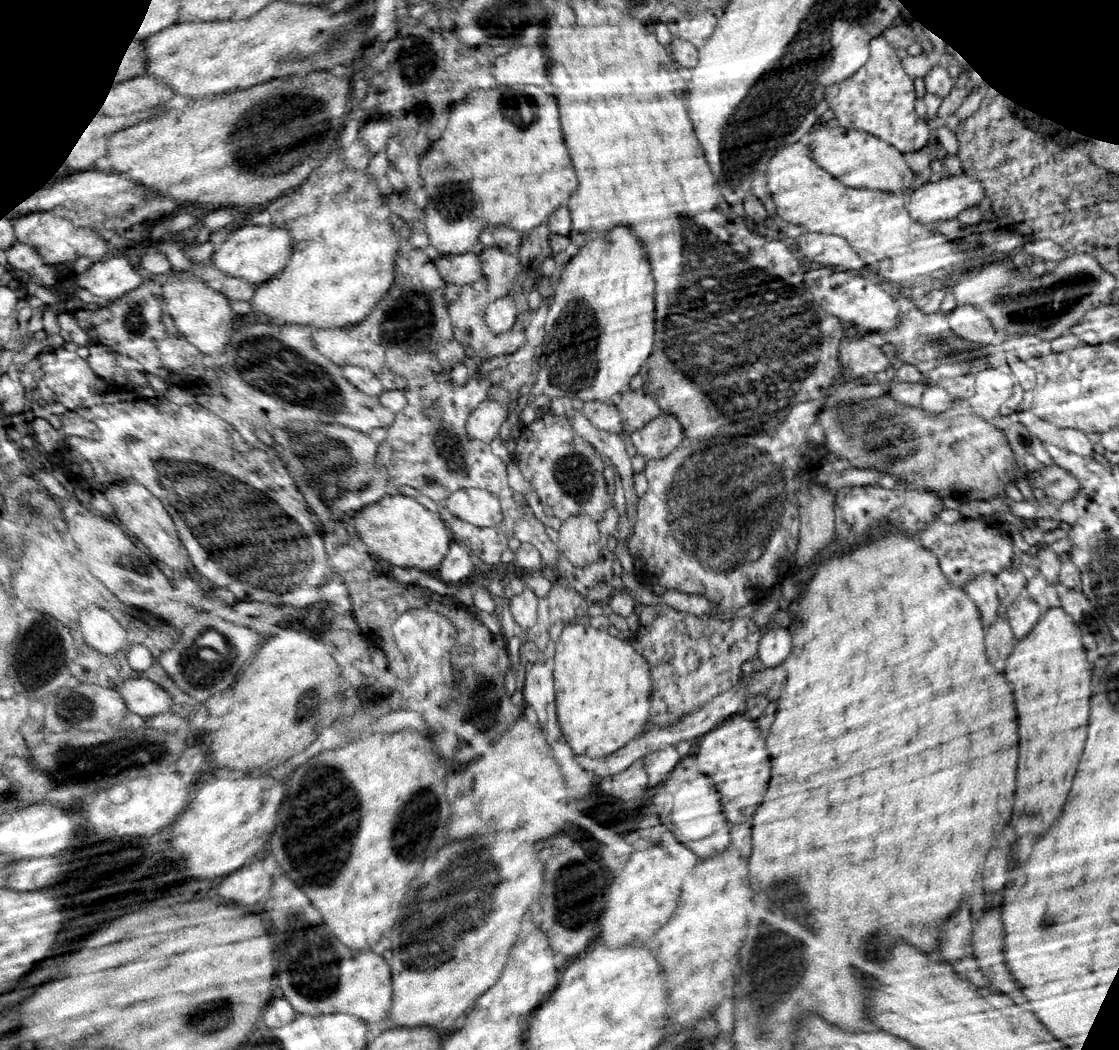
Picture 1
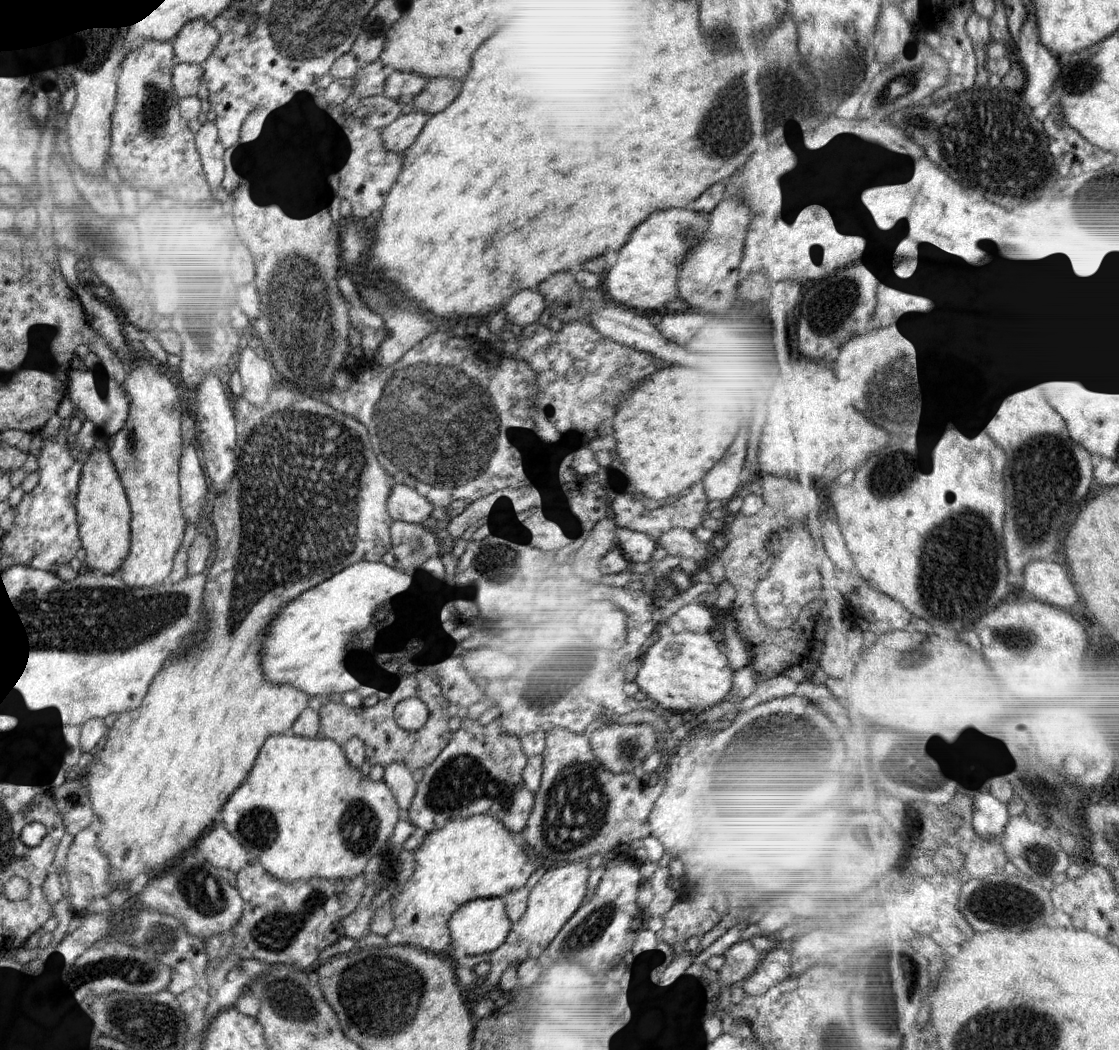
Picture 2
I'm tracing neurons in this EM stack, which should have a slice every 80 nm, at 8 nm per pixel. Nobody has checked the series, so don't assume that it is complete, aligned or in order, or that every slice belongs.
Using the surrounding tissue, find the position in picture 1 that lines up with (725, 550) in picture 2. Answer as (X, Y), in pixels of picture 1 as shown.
(488, 637)

